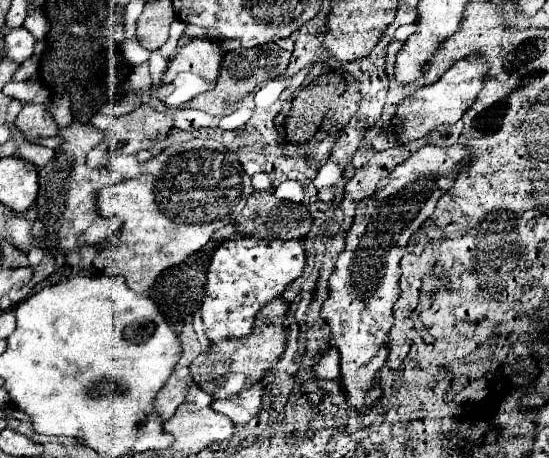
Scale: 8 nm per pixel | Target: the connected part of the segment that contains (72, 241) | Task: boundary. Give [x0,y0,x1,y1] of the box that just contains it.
[32,122,124,252]

